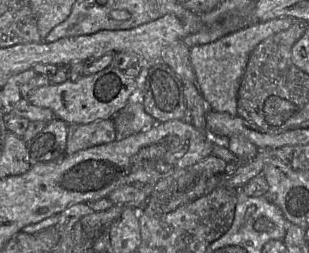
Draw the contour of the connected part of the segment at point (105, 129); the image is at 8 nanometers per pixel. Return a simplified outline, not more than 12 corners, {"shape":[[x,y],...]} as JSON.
{"shape":[[113,119],[70,124],[66,155],[117,140]]}

